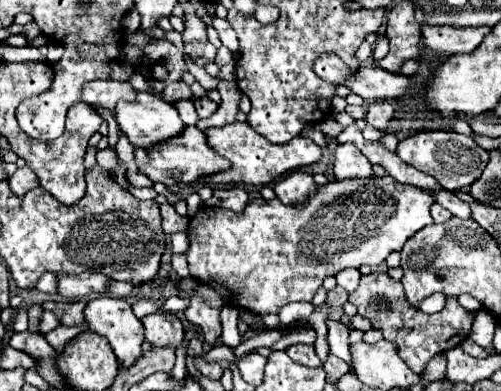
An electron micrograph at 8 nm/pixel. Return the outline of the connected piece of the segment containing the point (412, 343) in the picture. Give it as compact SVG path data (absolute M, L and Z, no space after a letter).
M367 274L367 276L361 276L361 284L355 292L349 294L349 302L355 304L359 308L359 314L369 318L373 322L373 328L381 330L383 332L383 338L385 340L393 340L397 346L399 346L399 352L401 356L405 358L405 362L409 364L409 368L413 368L417 374L421 374L425 370L425 364L439 352L447 352L455 346L459 346L471 332L471 326L473 326L473 320L475 320L475 312L461 312L461 304L459 304L459 310L441 310L437 314L423 314L419 310L415 310L407 298L405 298L405 292L403 292L403 284L399 280L393 280L389 274Z

